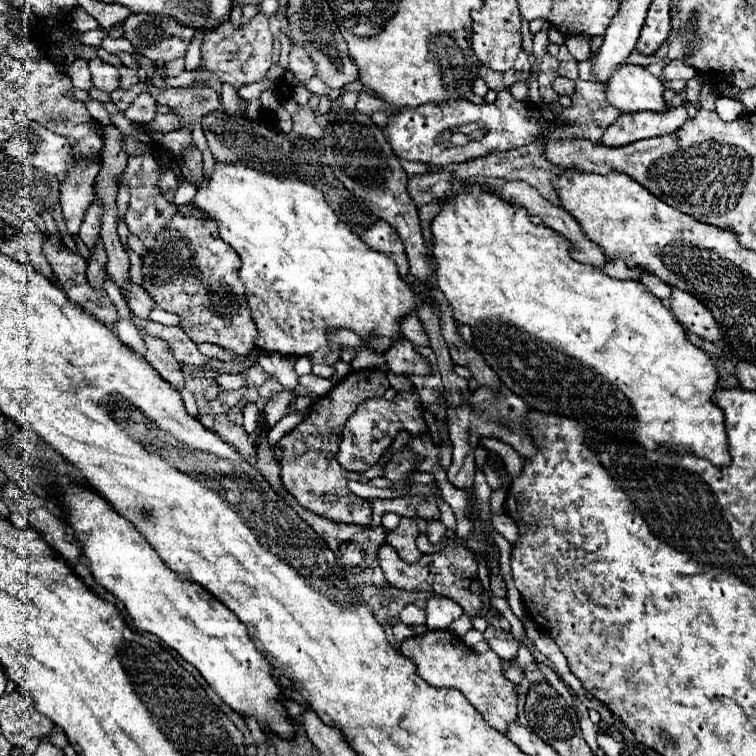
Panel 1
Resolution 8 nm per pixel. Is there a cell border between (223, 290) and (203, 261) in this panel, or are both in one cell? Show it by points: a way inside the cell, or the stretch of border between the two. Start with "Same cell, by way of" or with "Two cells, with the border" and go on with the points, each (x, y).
Same cell, by way of (218, 289)

